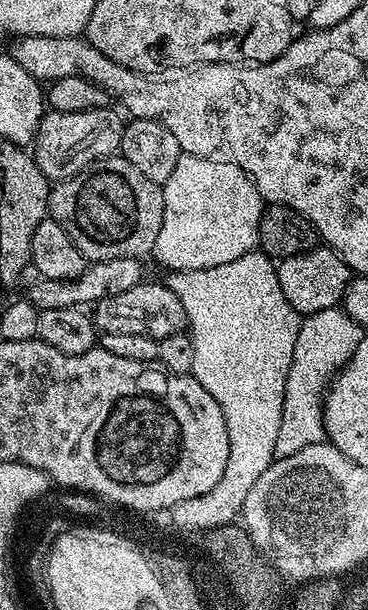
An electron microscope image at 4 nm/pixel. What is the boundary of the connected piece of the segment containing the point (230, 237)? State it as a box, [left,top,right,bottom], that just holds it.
[151,154,266,270]

